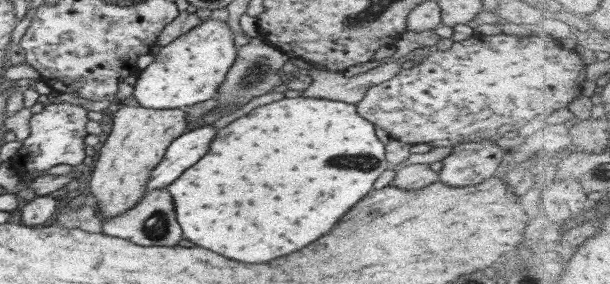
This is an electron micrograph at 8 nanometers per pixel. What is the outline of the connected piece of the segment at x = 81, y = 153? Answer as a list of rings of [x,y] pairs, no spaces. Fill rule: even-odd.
[[[47,103],[40,112],[32,114],[28,120],[29,135],[21,142],[16,156],[21,156],[22,169],[18,172],[20,180],[18,187],[24,184],[26,179],[31,179],[37,173],[45,173],[45,170],[67,164],[75,166],[82,163],[87,155],[84,147],[84,138],[87,136],[85,124],[87,116],[85,108],[70,103]]]

